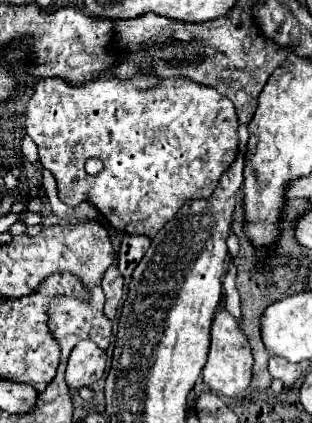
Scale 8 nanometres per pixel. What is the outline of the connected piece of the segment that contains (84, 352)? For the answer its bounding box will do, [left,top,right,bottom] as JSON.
[66,341,106,389]

